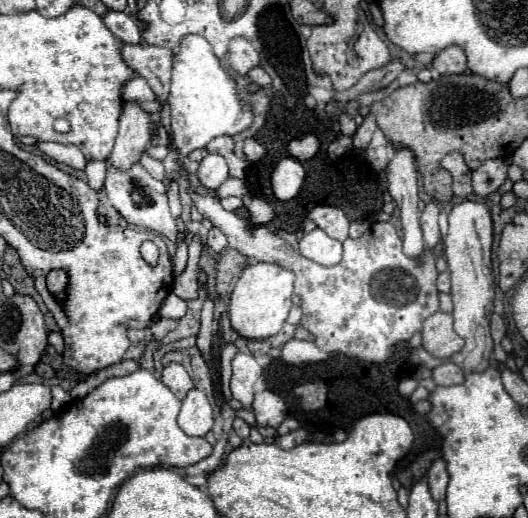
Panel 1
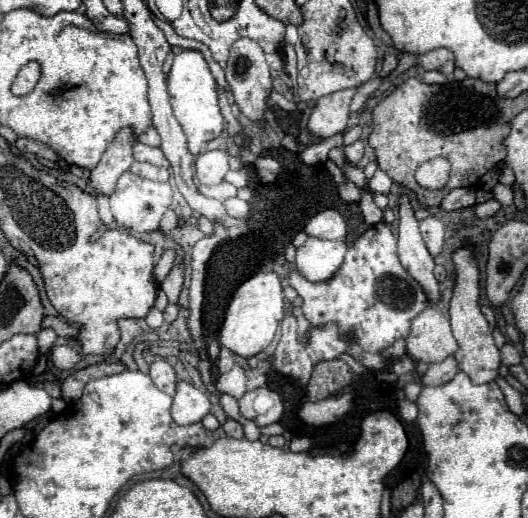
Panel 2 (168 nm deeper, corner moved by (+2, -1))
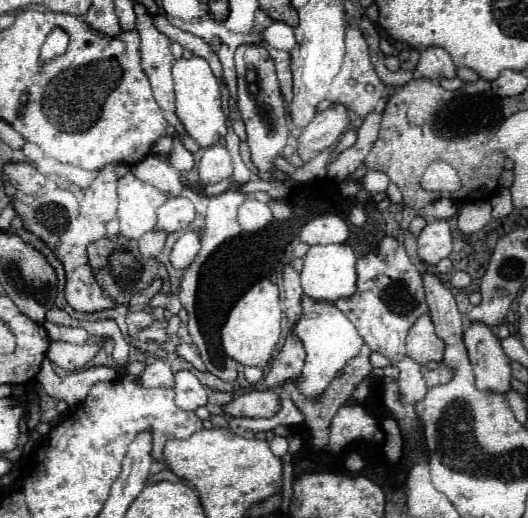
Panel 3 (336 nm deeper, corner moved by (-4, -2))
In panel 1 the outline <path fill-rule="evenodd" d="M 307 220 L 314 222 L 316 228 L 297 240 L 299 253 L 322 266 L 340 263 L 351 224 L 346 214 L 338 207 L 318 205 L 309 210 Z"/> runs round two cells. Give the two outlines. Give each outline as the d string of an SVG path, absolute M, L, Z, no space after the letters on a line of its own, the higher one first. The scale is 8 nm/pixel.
M328 205L314 206L309 210L307 220L314 222L316 228L340 242L349 239L348 228L351 224L346 214L338 207Z
M315 228L297 240L300 246L296 249L306 259L318 265L336 265L343 256L343 242L326 235L321 229Z

